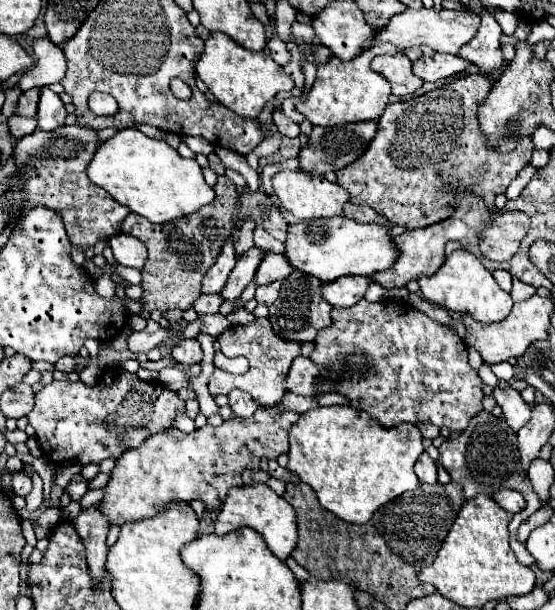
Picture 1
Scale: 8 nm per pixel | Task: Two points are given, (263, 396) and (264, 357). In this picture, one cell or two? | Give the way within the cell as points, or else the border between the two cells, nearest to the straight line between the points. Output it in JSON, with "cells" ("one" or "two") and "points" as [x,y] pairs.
{"cells":"one","points":[[268,391]]}

